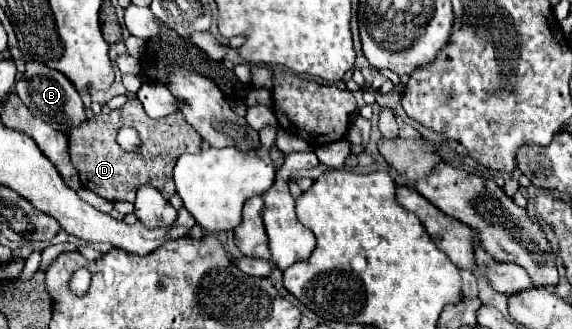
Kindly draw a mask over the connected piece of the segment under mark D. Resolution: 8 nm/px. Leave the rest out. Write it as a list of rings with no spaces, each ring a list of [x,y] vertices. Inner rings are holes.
[[[136,98],[126,100],[126,104],[118,110],[100,112],[92,118],[86,118],[86,122],[82,122],[78,128],[72,128],[68,132],[70,160],[80,174],[80,182],[86,182],[82,186],[110,202],[116,202],[116,200],[134,202],[138,186],[144,186],[144,184],[158,188],[162,196],[170,198],[176,192],[174,180],[172,180],[172,168],[178,156],[184,152],[190,152],[190,154],[200,152],[202,150],[200,144],[202,144],[202,136],[198,136],[198,132],[184,120],[180,112],[154,120],[144,112],[142,102]],[[126,126],[134,128],[140,136],[140,146],[134,152],[126,152],[116,142],[118,130]]]

